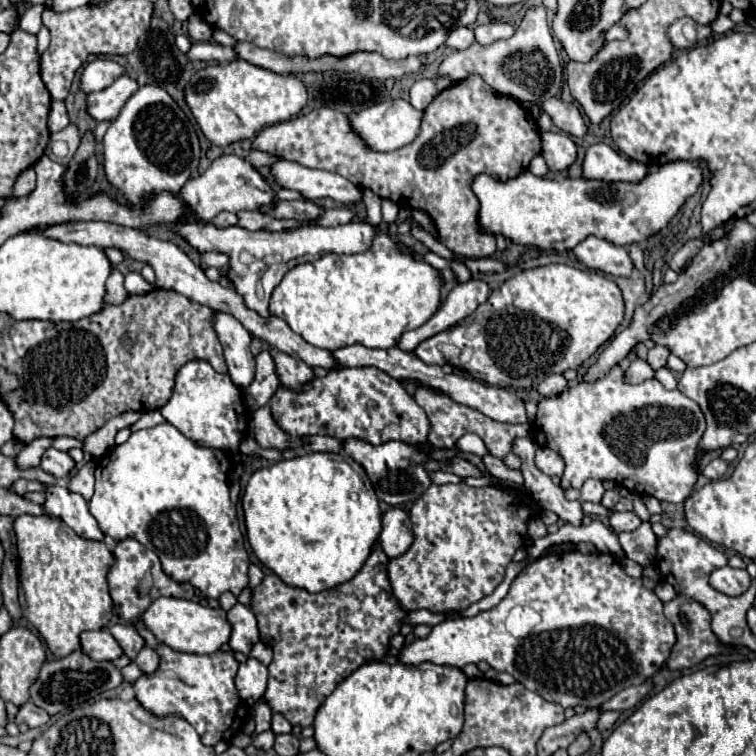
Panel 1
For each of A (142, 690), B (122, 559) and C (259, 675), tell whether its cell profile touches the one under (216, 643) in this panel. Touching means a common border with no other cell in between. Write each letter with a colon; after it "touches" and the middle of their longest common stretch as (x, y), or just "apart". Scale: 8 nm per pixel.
A: touches (188, 652)
B: touches (162, 596)
C: apart

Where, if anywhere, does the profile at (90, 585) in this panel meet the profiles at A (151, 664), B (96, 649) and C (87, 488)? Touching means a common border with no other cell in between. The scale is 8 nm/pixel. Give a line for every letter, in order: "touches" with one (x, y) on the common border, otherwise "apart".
A: apart
B: touches (88, 630)
C: apart

